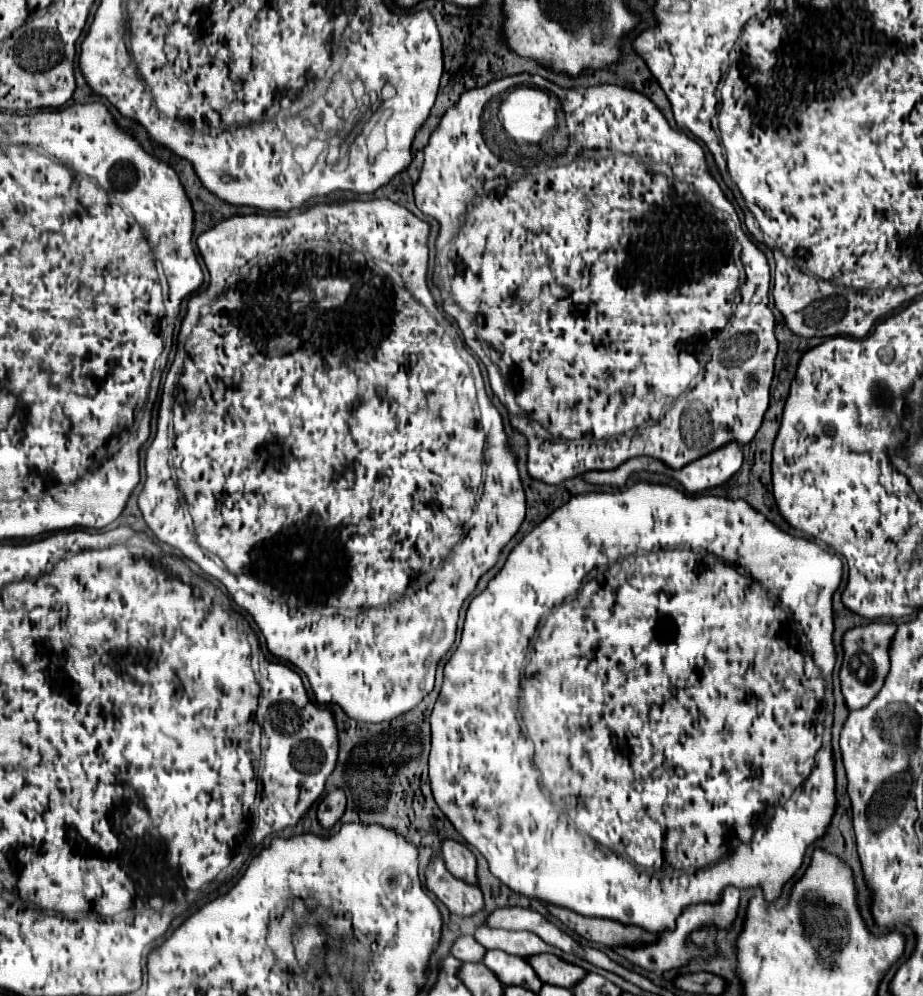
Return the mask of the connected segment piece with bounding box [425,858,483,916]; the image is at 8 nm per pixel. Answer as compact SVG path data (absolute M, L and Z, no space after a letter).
M435 858L427 866L427 888L453 912L459 916L471 916L483 910L483 894L477 886L469 886L459 878L451 876L441 858Z

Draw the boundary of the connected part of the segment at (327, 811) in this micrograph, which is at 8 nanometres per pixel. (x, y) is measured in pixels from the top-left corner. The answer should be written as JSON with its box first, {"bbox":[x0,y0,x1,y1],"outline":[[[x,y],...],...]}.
{"bbox":[317,788,345,828],"outline":[[[341,788],[327,792],[317,806],[317,818],[323,828],[333,828],[333,824],[343,816],[343,812],[345,812],[345,792]]]}

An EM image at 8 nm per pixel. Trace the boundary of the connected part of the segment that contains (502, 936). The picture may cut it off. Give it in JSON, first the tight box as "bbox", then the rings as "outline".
{"bbox":[475,926,611,980],"outline":[[[481,926],[477,932],[475,932],[475,938],[489,950],[489,948],[497,948],[497,950],[503,950],[503,952],[509,952],[513,956],[523,956],[523,958],[529,958],[529,956],[535,956],[535,954],[543,954],[543,952],[549,952],[549,954],[555,954],[567,962],[573,962],[573,964],[579,964],[581,968],[585,968],[587,972],[595,972],[595,974],[601,974],[605,978],[611,980],[611,972],[607,970],[601,970],[593,964],[589,964],[587,960],[575,956],[575,954],[567,954],[555,946],[549,946],[545,944],[537,934],[531,934],[531,932],[511,932],[511,930],[495,930],[495,928],[489,928],[489,926]]]}

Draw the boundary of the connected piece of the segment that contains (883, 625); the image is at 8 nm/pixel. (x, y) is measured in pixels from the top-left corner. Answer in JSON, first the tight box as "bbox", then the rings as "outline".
{"bbox":[841,622,897,710],"outline":[[[871,622],[867,626],[855,626],[843,636],[843,666],[841,666],[841,690],[849,710],[865,708],[883,688],[885,678],[889,674],[889,648],[893,636],[897,632],[897,624],[893,622]]]}

